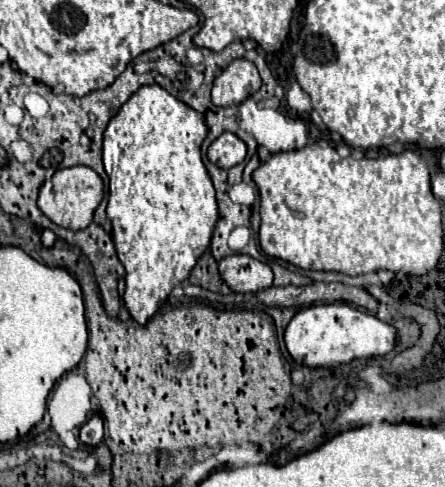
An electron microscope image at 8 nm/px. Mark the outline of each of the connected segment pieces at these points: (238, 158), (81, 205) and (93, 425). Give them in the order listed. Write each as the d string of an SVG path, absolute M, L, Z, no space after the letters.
M224 132L218 136L210 148L208 148L208 158L216 166L228 170L236 164L240 164L246 158L246 144L232 132Z
M72 166L72 168L58 170L50 180L43 183L38 194L37 205L54 224L68 230L82 230L92 222L94 210L100 204L102 196L104 196L102 178L88 166Z
M94 412L92 418L80 428L80 442L88 446L98 446L104 436L104 420L100 412Z

